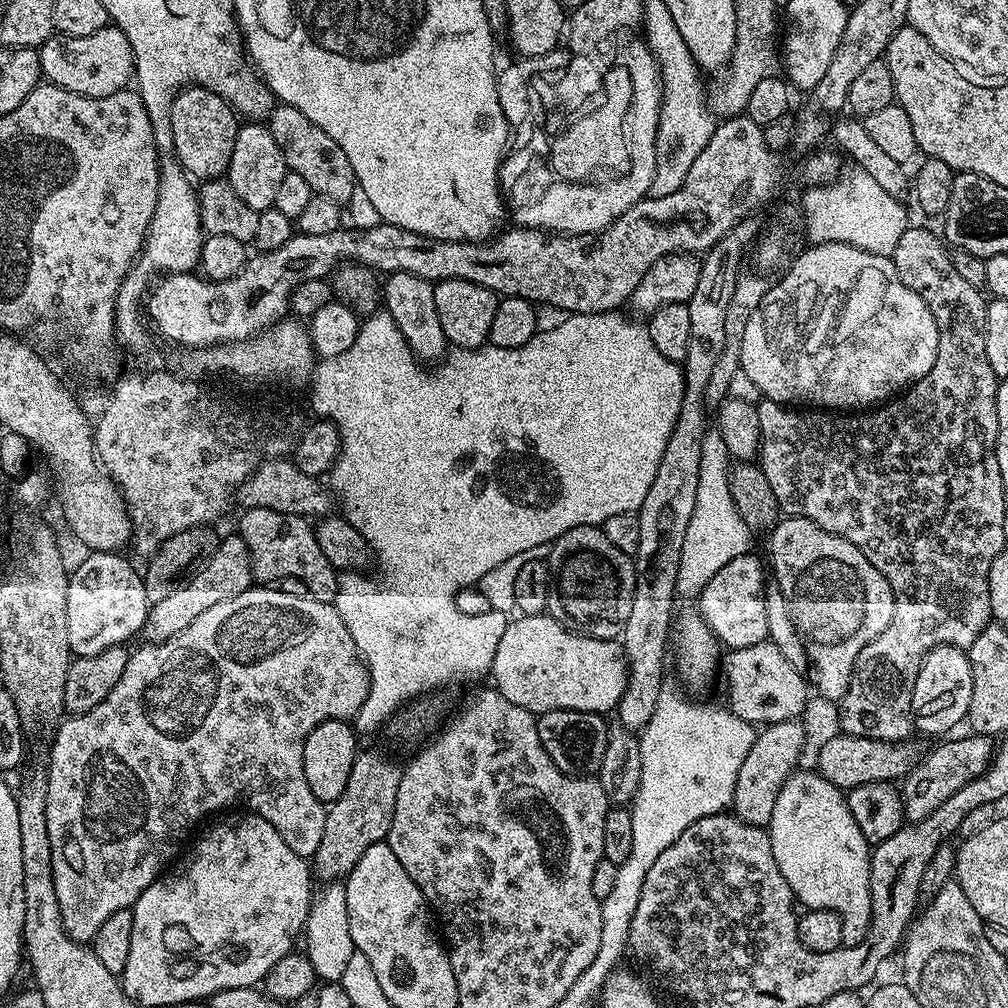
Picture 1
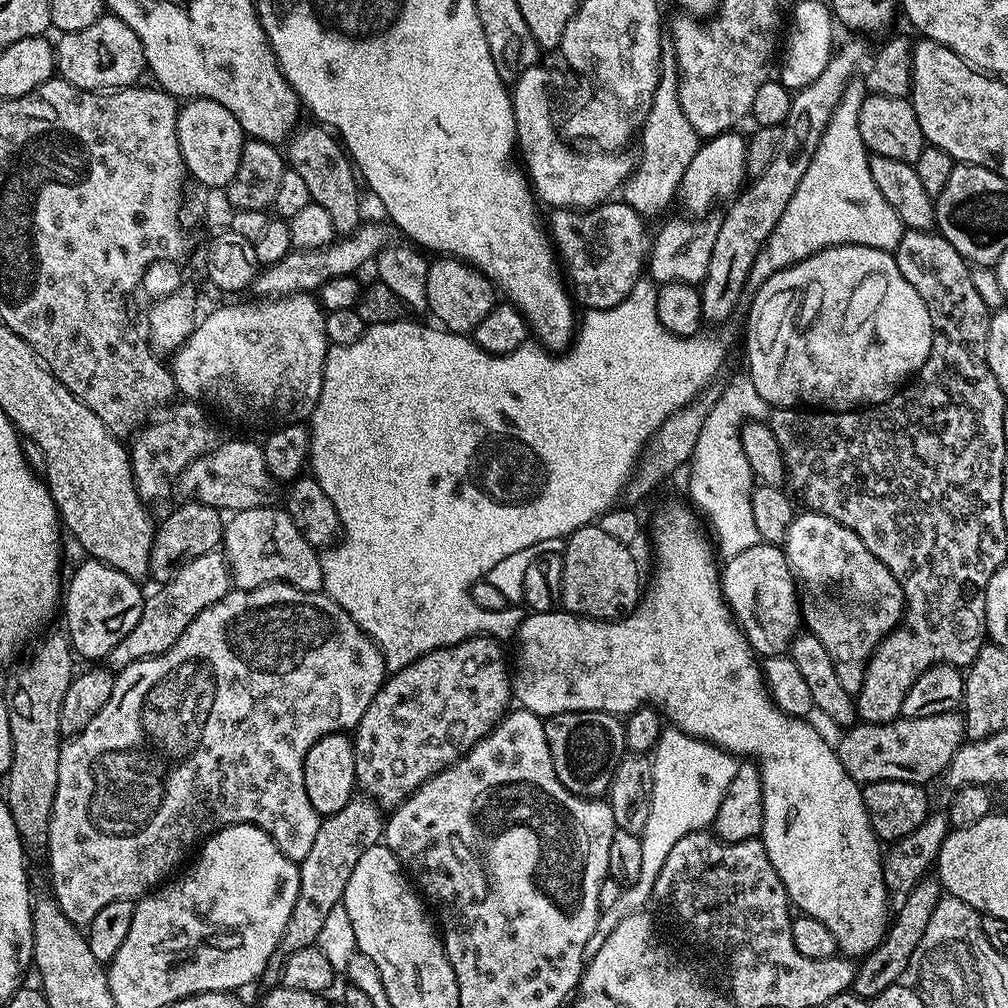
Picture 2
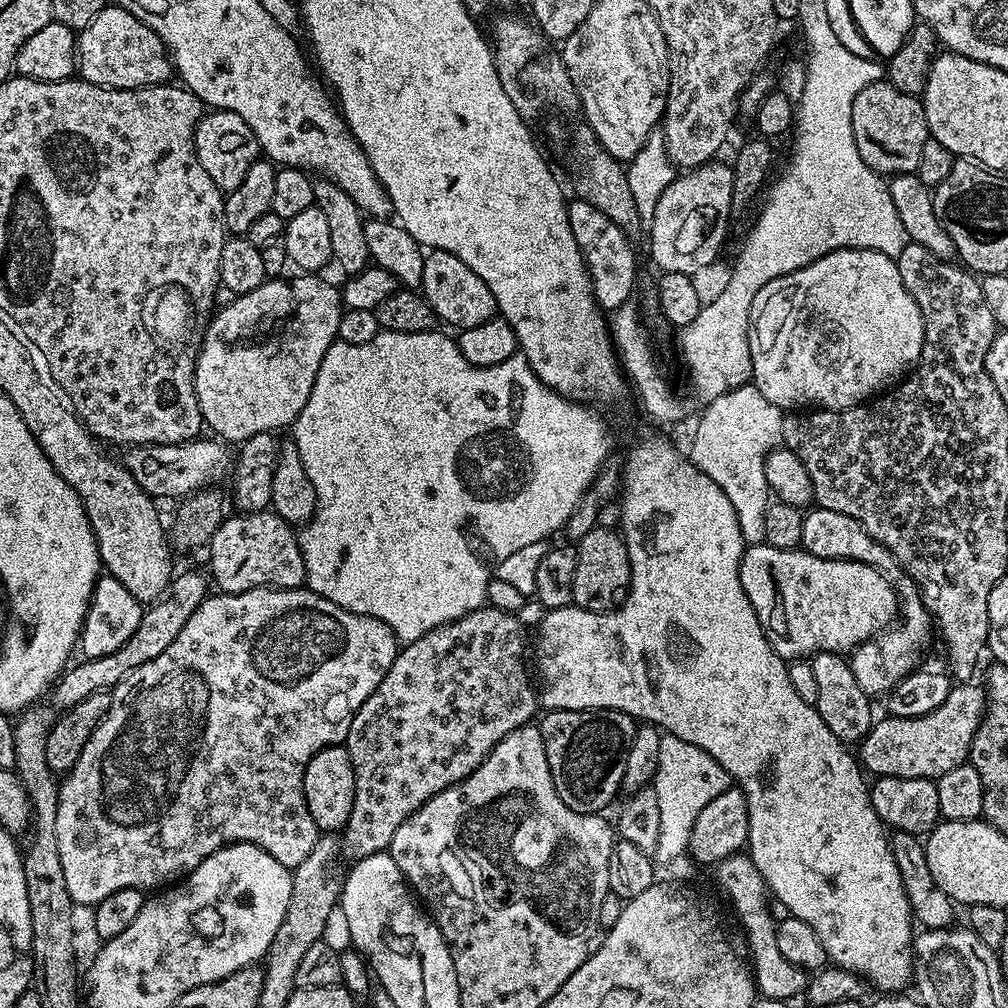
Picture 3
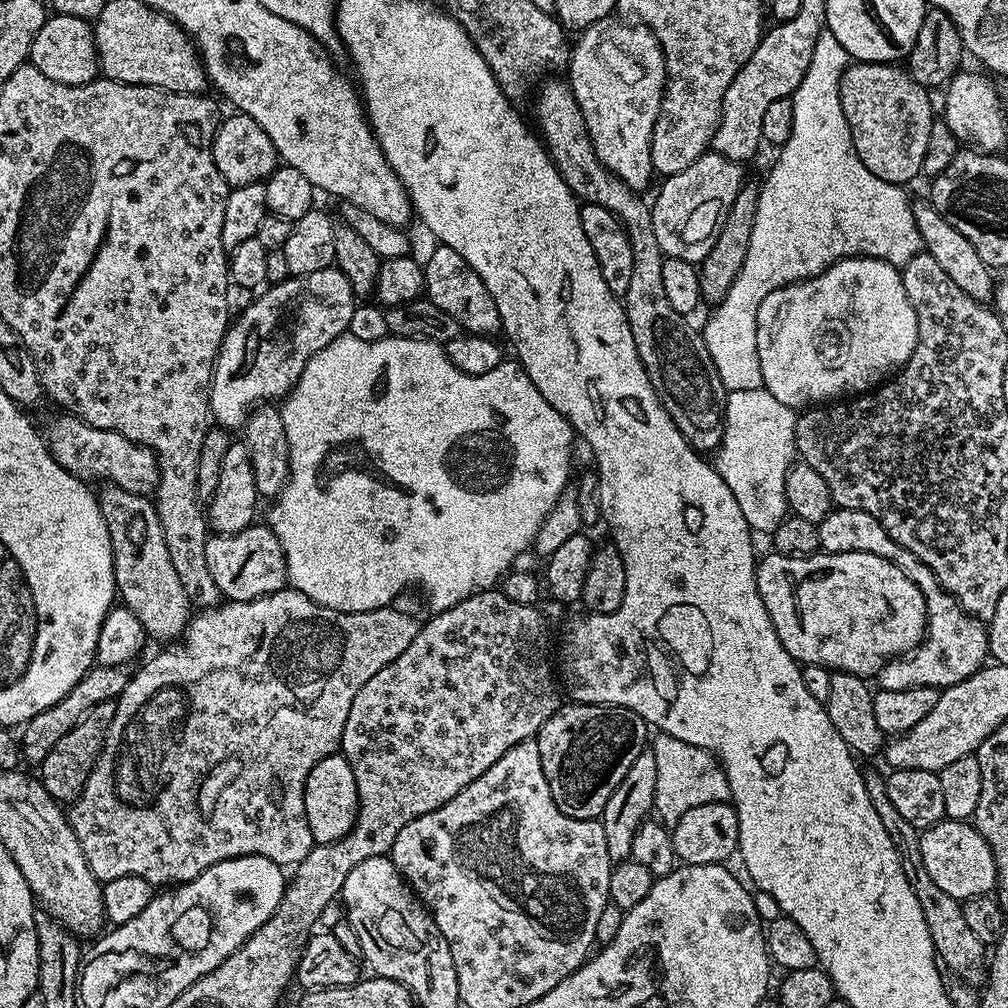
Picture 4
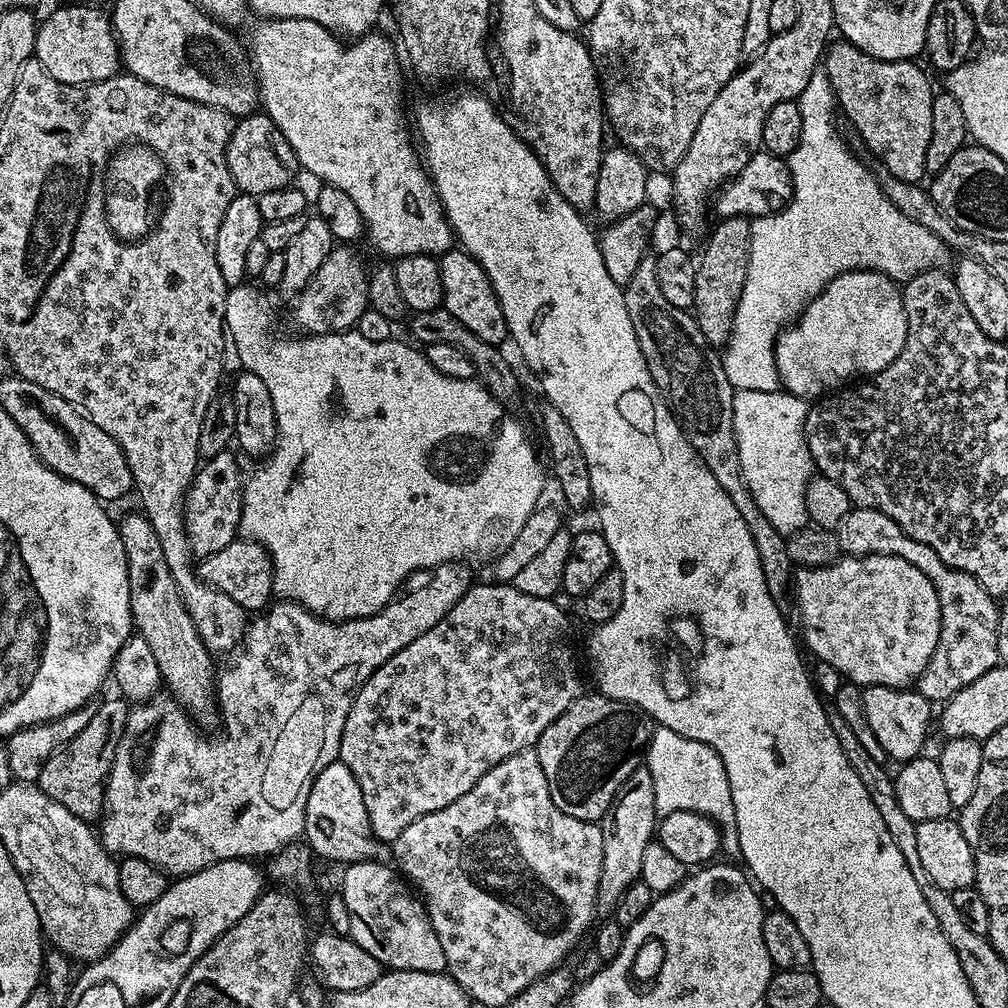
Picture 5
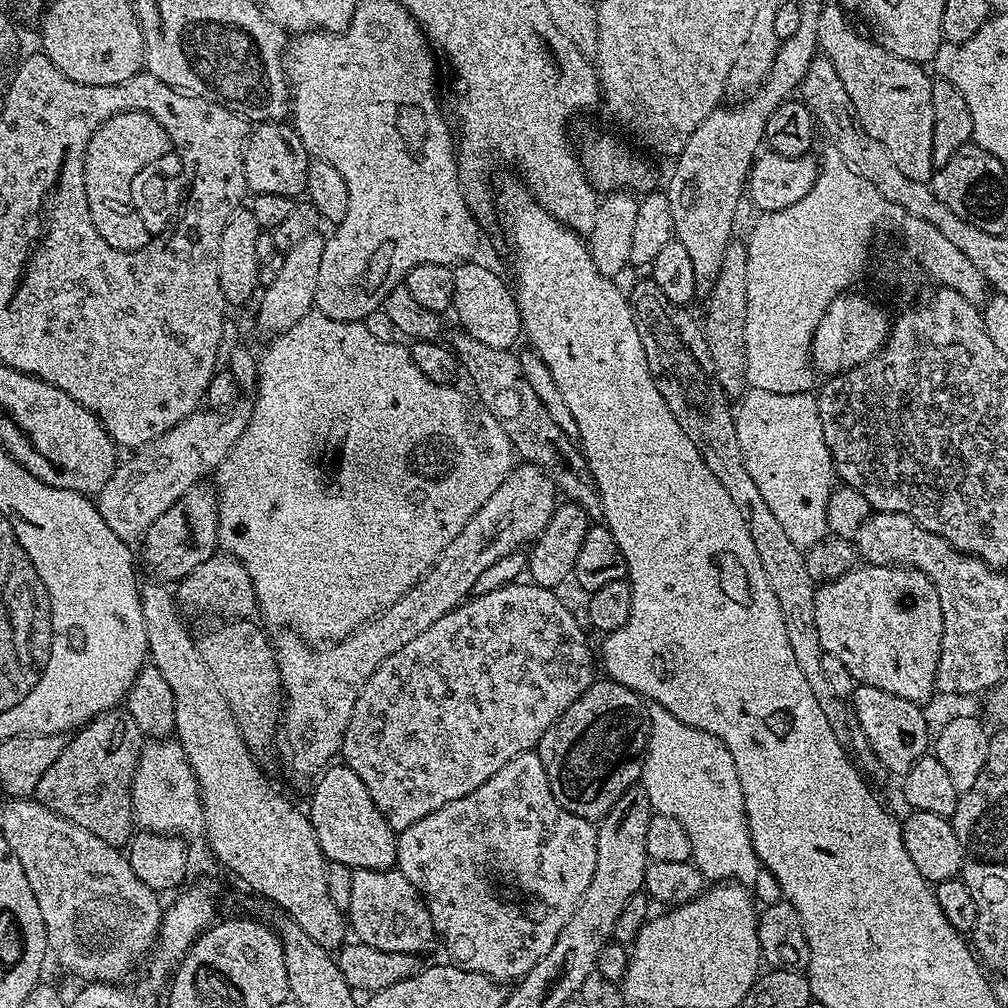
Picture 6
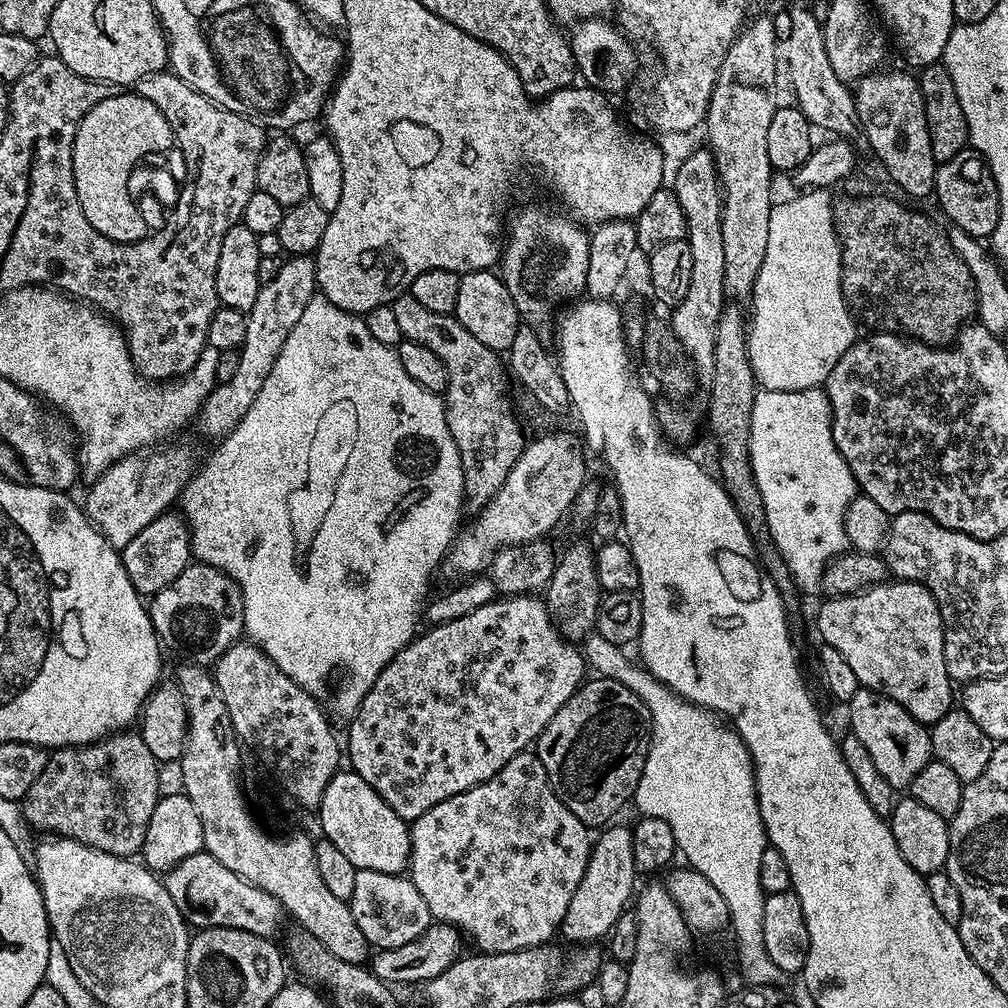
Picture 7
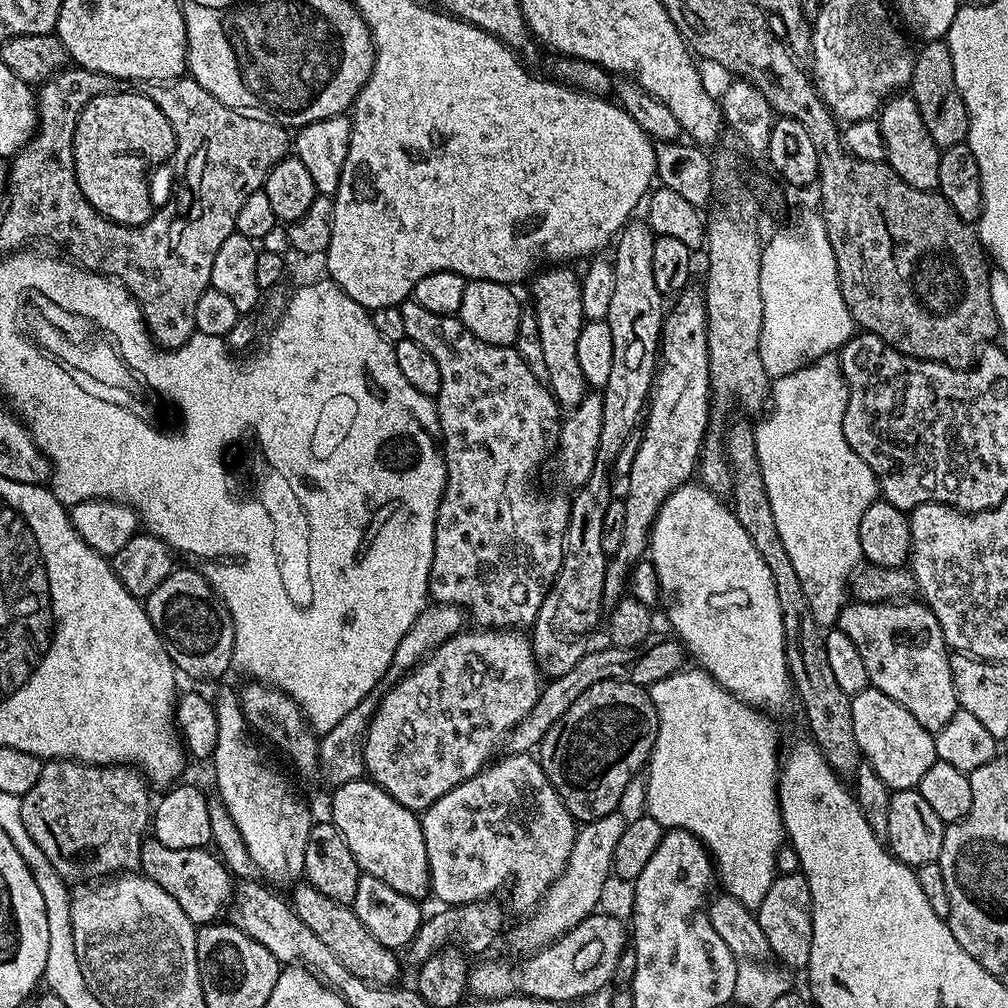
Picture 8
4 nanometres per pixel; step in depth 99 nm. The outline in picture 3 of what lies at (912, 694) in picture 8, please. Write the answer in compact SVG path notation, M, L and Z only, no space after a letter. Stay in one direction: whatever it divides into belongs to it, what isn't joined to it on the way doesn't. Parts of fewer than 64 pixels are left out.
M761 542L745 547L744 557L740 559L740 581L742 590L746 592L746 598L750 598L750 606L754 606L754 614L758 616L758 622L762 626L766 642L770 642L772 649L786 662L811 658L816 652L851 653L852 649L858 647L859 644L866 643L871 636L877 636L884 629L891 628L898 616L898 601L896 592L892 589L892 583L874 566L863 564L857 560L827 560L803 550L775 548L768 543Z

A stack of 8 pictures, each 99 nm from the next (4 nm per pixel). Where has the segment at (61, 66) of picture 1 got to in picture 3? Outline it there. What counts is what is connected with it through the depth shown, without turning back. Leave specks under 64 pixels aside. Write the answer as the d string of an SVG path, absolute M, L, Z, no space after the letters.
M115 6L104 8L98 14L98 18L90 22L90 26L79 29L76 37L76 62L79 79L103 88L150 88L154 84L171 81L174 76L168 50L158 38L158 34L150 30L146 22L134 18L130 10Z

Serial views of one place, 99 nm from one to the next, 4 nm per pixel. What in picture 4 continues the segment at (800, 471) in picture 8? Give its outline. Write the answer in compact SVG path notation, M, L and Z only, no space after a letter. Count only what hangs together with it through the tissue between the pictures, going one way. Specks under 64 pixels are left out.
M765 387L728 392L724 402L724 433L714 453L716 473L730 486L742 518L753 533L770 534L789 515L786 474L797 459L797 413L782 406Z

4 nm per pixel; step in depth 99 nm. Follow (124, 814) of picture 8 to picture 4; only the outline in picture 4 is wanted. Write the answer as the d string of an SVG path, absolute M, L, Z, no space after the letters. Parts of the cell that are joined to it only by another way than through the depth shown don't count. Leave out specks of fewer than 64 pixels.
M115 700L98 702L98 706L94 706L94 710L90 710L86 714L86 718L82 718L82 722L78 722L78 726L74 726L74 730L70 730L70 734L62 737L54 745L54 750L50 750L50 754L46 754L44 761L39 764L39 782L57 802L71 802L83 792L92 768L96 764L96 759L100 757L110 722L114 722L115 709Z

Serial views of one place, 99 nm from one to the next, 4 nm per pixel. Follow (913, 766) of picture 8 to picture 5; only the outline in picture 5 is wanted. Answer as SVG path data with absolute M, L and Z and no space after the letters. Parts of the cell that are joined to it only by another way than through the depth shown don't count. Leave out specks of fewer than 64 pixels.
M870 686L863 689L863 694L866 722L870 722L870 730L874 730L874 738L878 738L878 746L882 746L889 761L913 760L925 751L924 739L928 736L928 723L934 720L933 701L927 700L921 692L907 688Z

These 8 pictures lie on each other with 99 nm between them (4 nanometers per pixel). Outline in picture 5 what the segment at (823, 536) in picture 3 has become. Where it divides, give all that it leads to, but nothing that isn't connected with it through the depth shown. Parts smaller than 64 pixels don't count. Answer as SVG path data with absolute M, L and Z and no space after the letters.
M853 507L852 511L846 514L846 518L842 518L840 527L835 529L835 534L837 542L840 543L841 553L849 556L906 558L906 562L918 566L918 570L922 570L922 574L926 574L926 578L930 578L940 603L940 641L930 658L927 670L916 681L915 691L921 692L927 700L947 702L955 692L970 686L970 682L974 682L974 678L982 678L982 674L986 674L991 668L1000 664L1000 655L996 645L996 635L1000 625L1000 610L994 597L970 574L946 566L946 562L942 562L942 558L938 558L938 554L934 554L934 550L930 550L930 546L910 538L910 534L906 534L906 530L902 530L902 526L898 526L898 522L894 522L894 518L881 512L875 512L872 508Z

